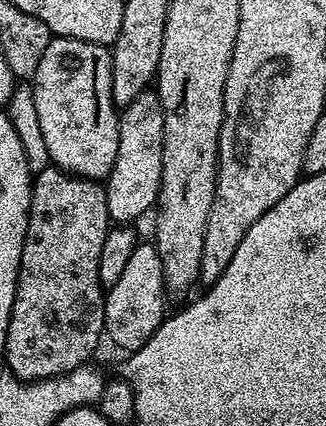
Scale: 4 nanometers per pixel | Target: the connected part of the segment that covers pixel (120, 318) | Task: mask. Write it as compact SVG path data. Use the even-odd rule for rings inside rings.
M136 243L121 278L117 278L117 282L109 285L105 292L103 326L106 339L111 339L117 347L124 348L124 353L127 354L145 346L145 342L149 342L149 338L163 325L163 292L165 293L165 285L161 254L155 249L154 243Z

